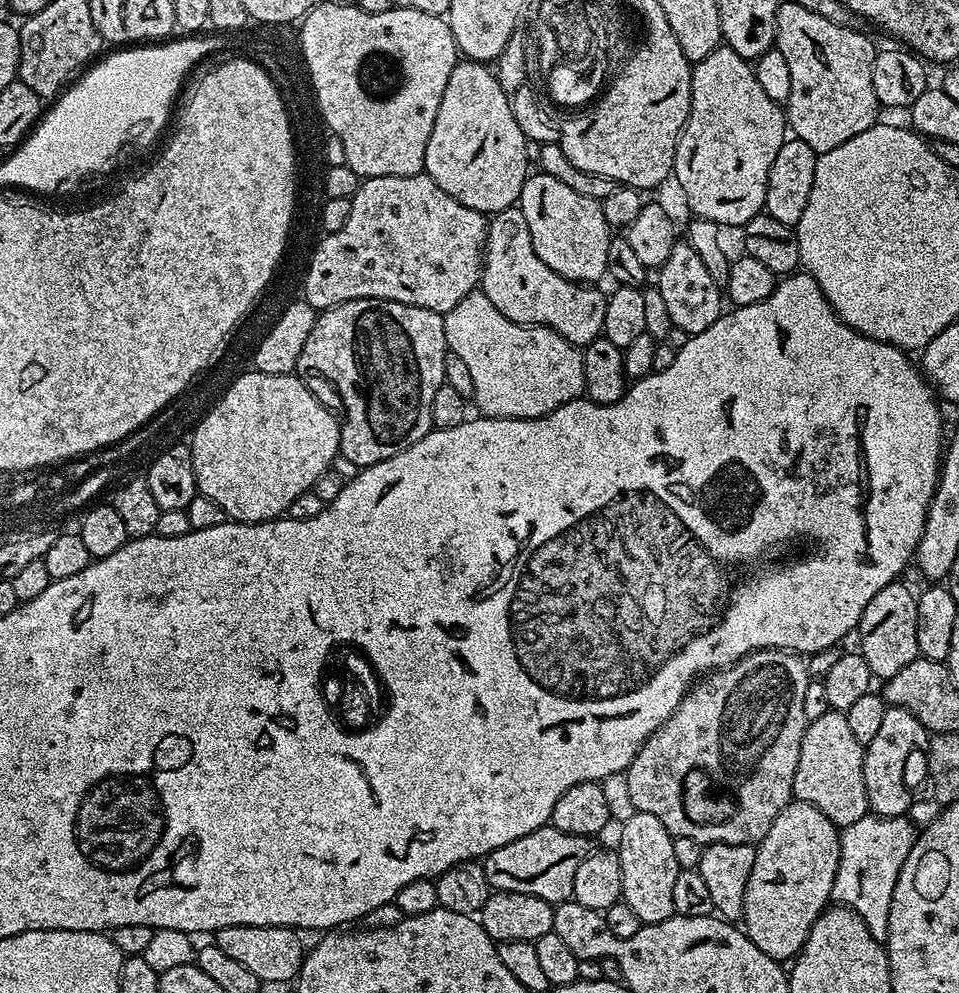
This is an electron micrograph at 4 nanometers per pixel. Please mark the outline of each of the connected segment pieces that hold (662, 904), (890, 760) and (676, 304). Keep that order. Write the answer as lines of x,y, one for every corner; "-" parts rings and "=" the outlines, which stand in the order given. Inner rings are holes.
637,812
634,818
623,821
620,828
619,851
622,853
622,900
638,914
641,925
666,922
676,915
674,910
674,882
681,869
674,858
672,833
654,818
654,814
=
886,707
882,718
882,727
864,750
864,781
869,809
875,815
893,817
904,816
911,809
914,797
908,793
908,784
904,781
904,771
908,768
908,759
916,752
916,747
927,745
930,739
928,729
905,708
=
678,242
674,250
670,250
670,258
658,270
660,276
660,300
664,303
664,312
672,319
676,328
681,328
684,334
706,330
722,314
720,296
722,300
721,285
710,278
702,258
698,258
694,246
686,242

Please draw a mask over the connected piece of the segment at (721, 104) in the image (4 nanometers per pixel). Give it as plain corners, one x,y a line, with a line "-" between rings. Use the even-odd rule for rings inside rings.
727,46
715,48
706,54
706,58
695,61
692,69
692,101
688,120
680,131
680,141
676,143
674,165
674,180
680,183
684,191
684,200
692,211
691,215
721,226
743,226
761,215
770,166
774,166
774,158
778,158
778,150
785,139
785,109
762,91
749,61
734,54
734,50

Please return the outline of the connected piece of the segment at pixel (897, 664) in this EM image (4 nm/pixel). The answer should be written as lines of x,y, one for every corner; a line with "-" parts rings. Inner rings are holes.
893,582
882,586
874,598
870,598
870,606
864,608
864,613
858,625
860,645
858,651
866,658
866,666
870,666
873,677
877,681
889,680
902,666
910,666
920,656
918,650
918,606
917,593
911,592
904,582

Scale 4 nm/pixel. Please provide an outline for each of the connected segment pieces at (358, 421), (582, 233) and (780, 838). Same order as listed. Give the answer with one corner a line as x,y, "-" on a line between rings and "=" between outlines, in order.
351,300
342,302
333,308
323,309
317,315
314,322
314,330
310,330
310,338
306,338
306,346
302,346
302,354
298,354
295,375
307,382
313,389
318,390
319,395
324,398
331,394
332,388
344,407
344,416
340,420
340,456
348,459
350,463
356,464
357,469
369,468
383,460
394,458
402,450
409,448
414,442
422,439
426,433
432,431
432,419
430,418
430,402
438,391
438,386
444,382
444,360
449,354
446,334
444,333
444,317
434,310
426,310
418,306
410,306
402,302
390,302
389,300
=
537,171
521,183
519,203
520,219
526,222
530,232
534,254
550,266
553,276
574,280
577,284
592,284
605,279
608,270
606,250
610,250
614,232
608,227
599,200
586,198
586,194
570,190
570,186
558,182
558,178
=
793,802
788,804
774,818
770,830
766,830
766,838
756,845
754,870
750,870
750,882
746,882
746,898
742,930
770,958
781,962
791,961
799,956
808,940
814,922
829,907
831,886
834,884
835,872
839,864
840,833
834,822
822,814
822,810
814,810
814,806

